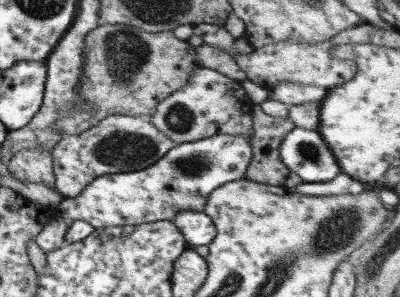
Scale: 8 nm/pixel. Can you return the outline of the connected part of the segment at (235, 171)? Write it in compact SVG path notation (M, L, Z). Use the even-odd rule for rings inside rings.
M218 133L212 137L202 138L200 141L177 144L156 163L142 171L104 174L95 177L80 195L73 198L64 197L54 212L64 219L86 221L95 228L132 226L162 220L172 221L184 209L203 212L208 196L217 187L245 178L247 167L253 156L252 146L248 139L250 139L250 133L243 133L243 135Z

